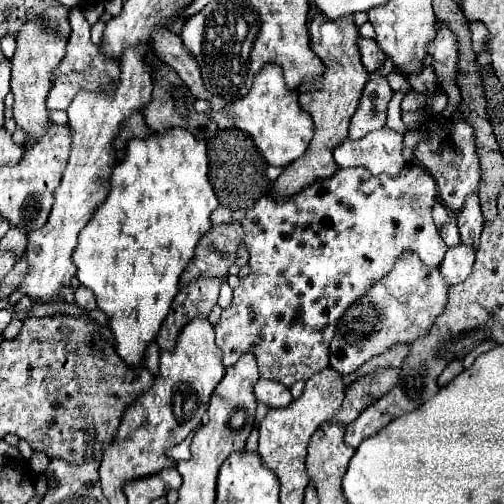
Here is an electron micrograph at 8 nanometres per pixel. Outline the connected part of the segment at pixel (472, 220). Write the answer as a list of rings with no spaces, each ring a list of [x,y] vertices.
[[[471,193],[465,199],[461,211],[457,211],[455,215],[457,215],[461,241],[477,247],[479,245],[479,235],[481,235],[481,229],[483,229],[483,213],[481,213],[481,207],[479,207],[477,193]]]

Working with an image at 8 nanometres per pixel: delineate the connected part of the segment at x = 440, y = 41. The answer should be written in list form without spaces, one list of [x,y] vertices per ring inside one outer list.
[[[447,27],[437,29],[437,37],[429,45],[429,55],[433,55],[433,69],[439,81],[457,75],[457,43]]]

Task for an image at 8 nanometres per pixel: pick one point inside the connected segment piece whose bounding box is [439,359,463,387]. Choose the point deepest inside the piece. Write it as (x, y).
(455, 367)

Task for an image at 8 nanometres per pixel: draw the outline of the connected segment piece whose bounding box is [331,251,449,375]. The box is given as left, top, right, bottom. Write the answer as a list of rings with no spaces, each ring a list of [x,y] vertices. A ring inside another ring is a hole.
[[[411,251],[407,255],[401,255],[395,261],[395,267],[391,269],[391,273],[387,273],[379,283],[373,283],[373,287],[369,287],[367,295],[363,295],[363,299],[357,299],[343,313],[343,319],[339,319],[339,323],[335,327],[335,337],[331,341],[331,367],[343,375],[349,375],[349,373],[357,371],[365,361],[395,347],[397,343],[411,343],[411,341],[427,335],[427,331],[431,329],[431,325],[435,323],[435,319],[443,313],[443,309],[447,305],[447,289],[449,289],[447,281],[439,275],[439,267],[427,267]]]

